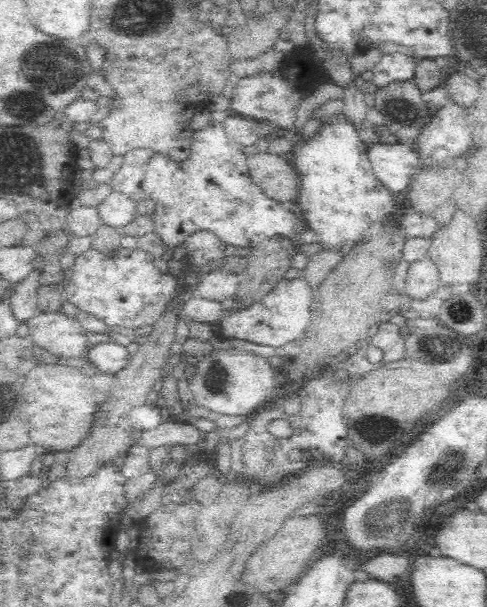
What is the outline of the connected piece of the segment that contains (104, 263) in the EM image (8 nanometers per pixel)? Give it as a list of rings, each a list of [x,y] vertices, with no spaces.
[[[146,245],[129,250],[120,248],[113,258],[98,253],[94,248],[77,256],[64,295],[80,310],[96,317],[96,326],[125,326],[135,328],[153,325],[172,303],[179,285],[178,278],[164,274],[152,264],[153,257]]]

